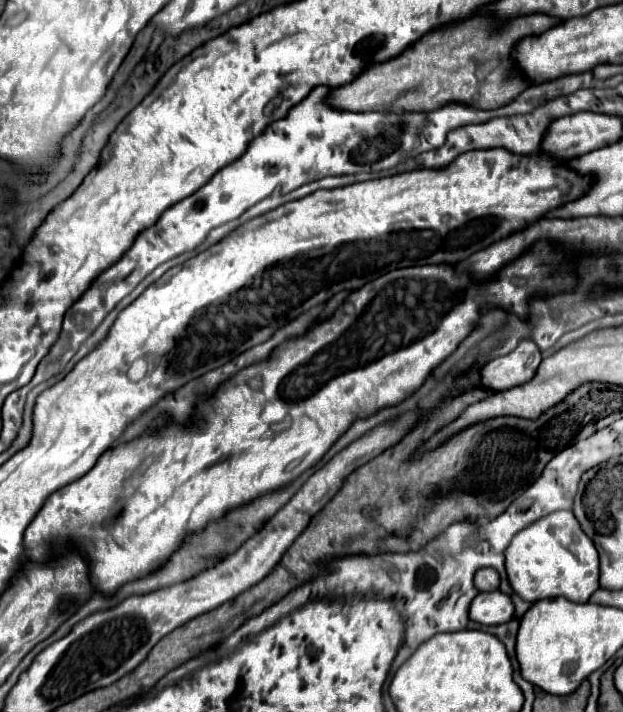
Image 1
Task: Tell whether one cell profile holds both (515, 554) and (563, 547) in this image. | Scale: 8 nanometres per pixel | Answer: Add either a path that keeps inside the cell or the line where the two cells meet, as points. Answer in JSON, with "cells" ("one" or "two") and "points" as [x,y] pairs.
{"cells":"one","points":[[540,553]]}

